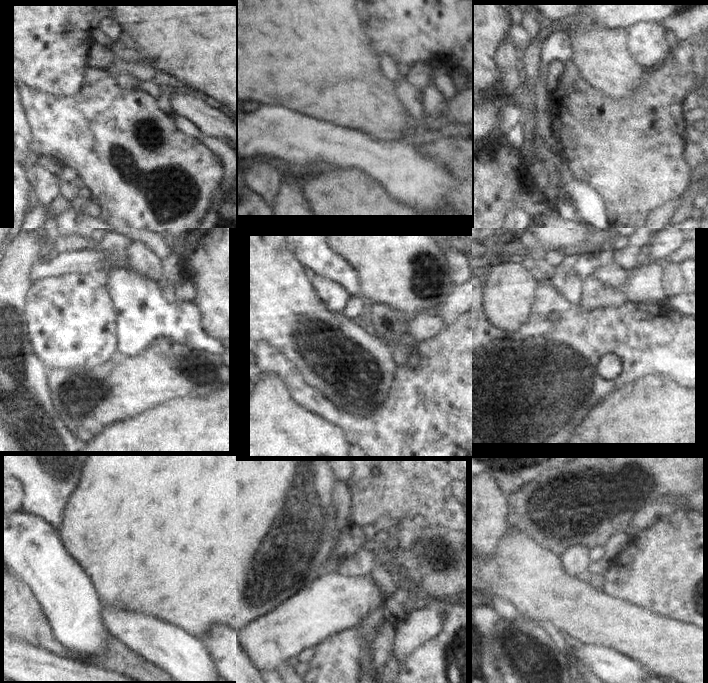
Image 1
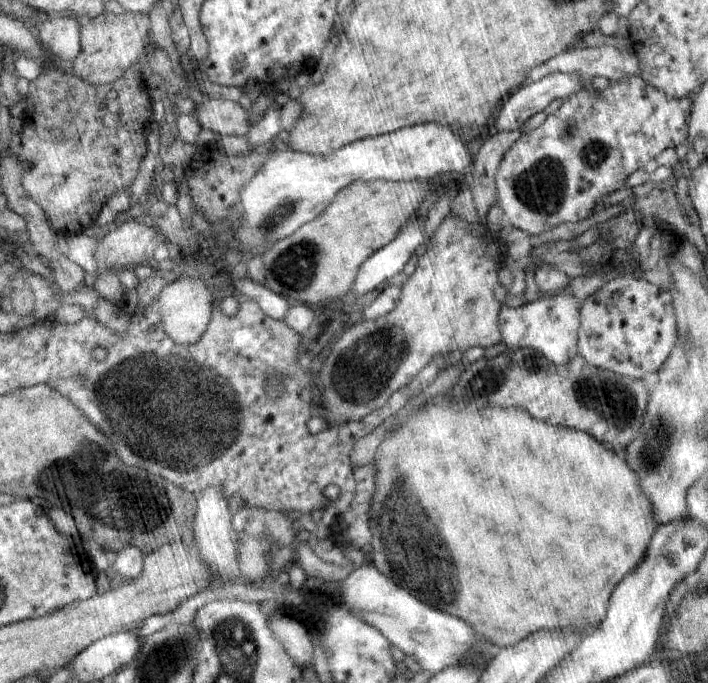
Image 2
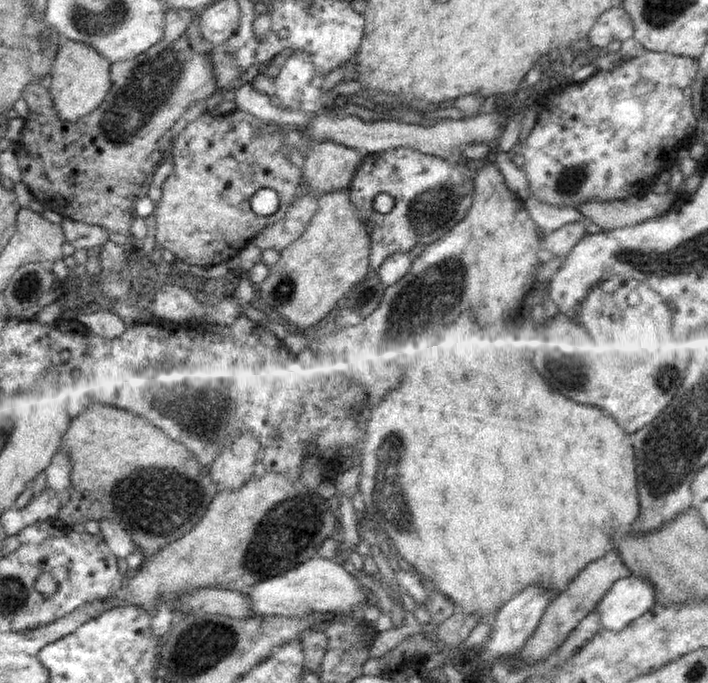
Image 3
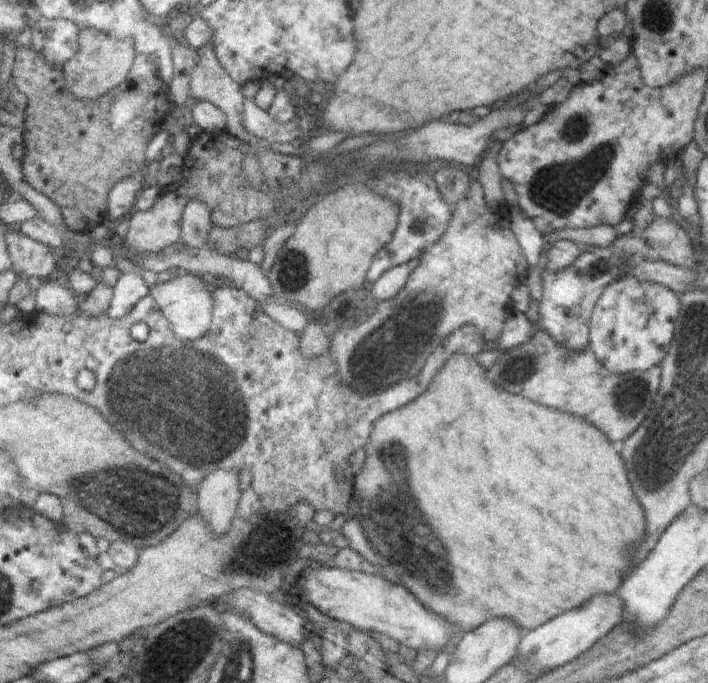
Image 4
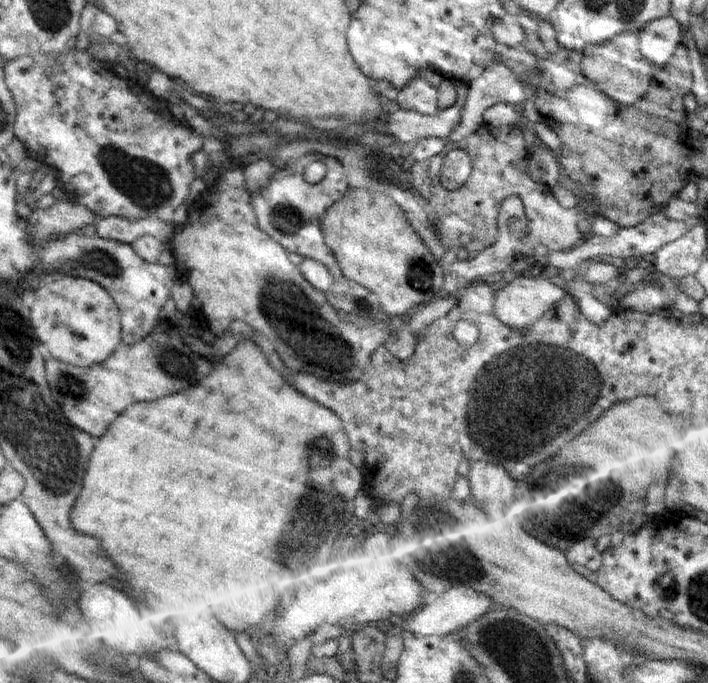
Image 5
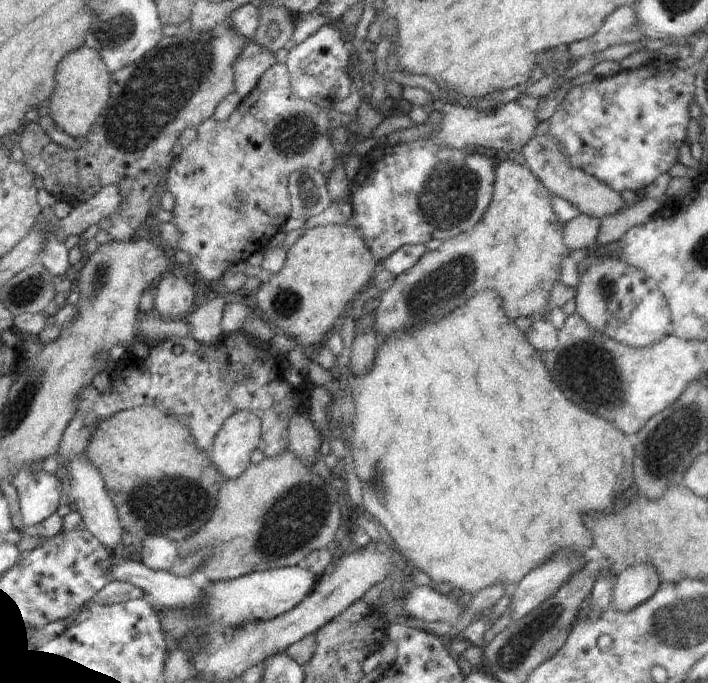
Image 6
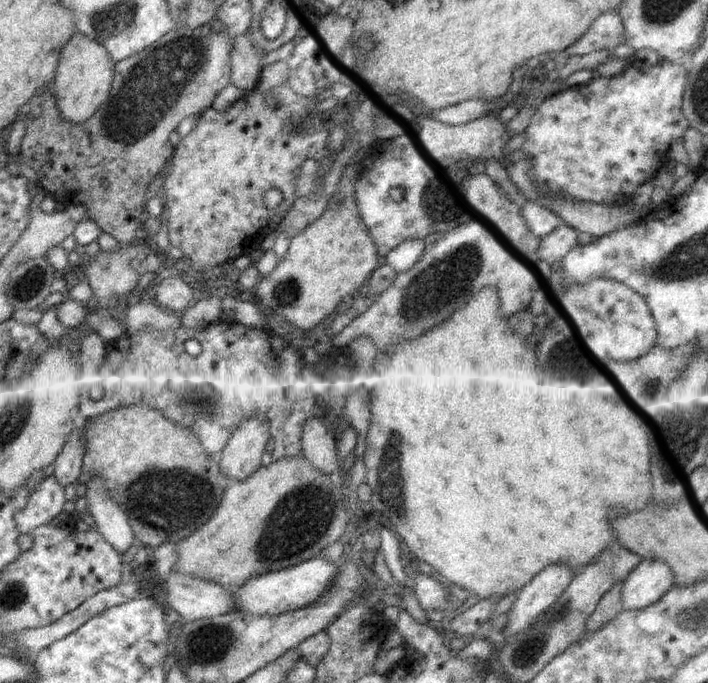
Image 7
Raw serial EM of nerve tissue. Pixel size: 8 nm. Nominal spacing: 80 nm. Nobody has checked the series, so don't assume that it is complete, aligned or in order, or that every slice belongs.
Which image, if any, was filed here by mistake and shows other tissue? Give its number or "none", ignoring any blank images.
none

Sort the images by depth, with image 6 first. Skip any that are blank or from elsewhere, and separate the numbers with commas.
6, 7, 3, 5, 4, 1, 2

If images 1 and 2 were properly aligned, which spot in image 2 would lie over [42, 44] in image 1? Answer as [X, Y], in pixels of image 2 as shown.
[679, 39]

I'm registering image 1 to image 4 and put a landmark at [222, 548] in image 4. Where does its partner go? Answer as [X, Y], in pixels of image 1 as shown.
[479, 551]

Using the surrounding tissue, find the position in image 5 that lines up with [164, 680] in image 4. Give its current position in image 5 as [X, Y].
[538, 682]

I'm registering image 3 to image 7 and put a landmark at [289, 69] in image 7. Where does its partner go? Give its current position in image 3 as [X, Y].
[279, 77]

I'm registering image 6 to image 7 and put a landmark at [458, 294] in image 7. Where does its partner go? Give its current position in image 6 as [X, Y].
[455, 301]

